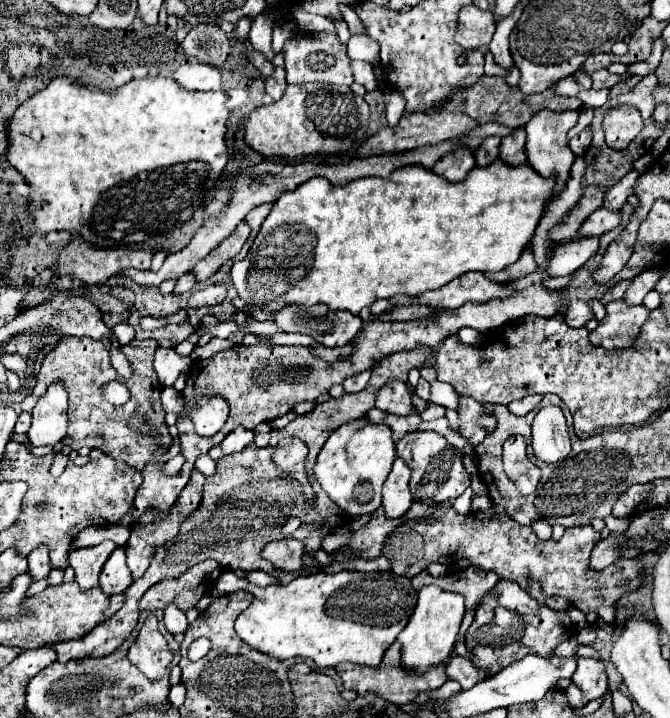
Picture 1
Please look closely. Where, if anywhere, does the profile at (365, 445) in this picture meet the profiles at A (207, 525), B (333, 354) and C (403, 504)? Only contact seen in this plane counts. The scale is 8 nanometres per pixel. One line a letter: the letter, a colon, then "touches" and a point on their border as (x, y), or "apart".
A: touches (341, 509)
B: apart
C: touches (385, 480)

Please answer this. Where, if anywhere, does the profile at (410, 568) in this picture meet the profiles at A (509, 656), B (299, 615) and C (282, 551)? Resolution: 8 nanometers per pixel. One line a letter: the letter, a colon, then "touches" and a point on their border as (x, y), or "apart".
A: touches (515, 582)
B: touches (399, 575)
C: apart

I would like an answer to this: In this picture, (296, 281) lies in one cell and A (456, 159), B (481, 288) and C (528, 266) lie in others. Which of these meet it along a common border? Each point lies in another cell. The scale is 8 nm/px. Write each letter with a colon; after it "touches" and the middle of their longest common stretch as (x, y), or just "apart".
A: touches (448, 180)
B: touches (440, 287)
C: touches (509, 264)

